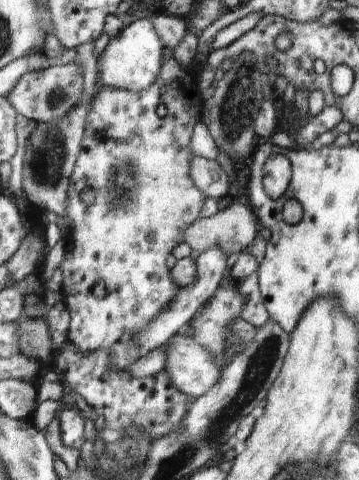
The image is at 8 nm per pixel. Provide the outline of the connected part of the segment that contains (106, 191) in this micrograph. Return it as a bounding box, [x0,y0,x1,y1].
[60,47,206,371]

